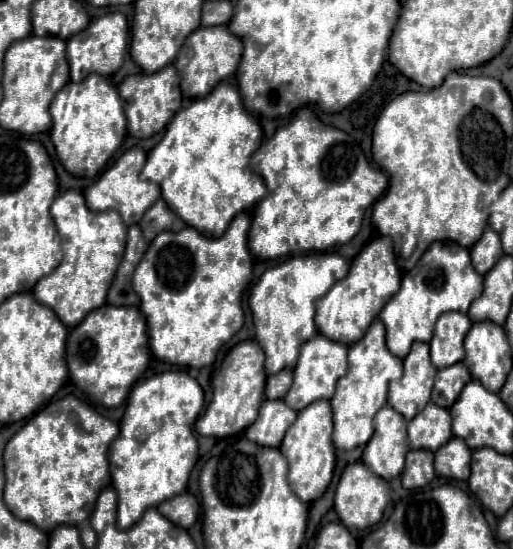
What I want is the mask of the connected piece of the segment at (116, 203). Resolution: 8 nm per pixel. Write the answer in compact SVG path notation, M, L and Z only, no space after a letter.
M137 147L125 151L125 153L115 161L115 165L111 165L89 189L84 190L87 207L89 207L91 211L115 209L115 211L119 211L119 215L121 215L121 219L123 219L123 223L125 223L127 227L139 223L141 217L143 217L143 213L145 213L155 201L160 198L163 199L161 187L157 187L155 181L143 179L143 175L141 175L141 171L143 171L143 167L145 167L145 163L147 163L149 153L151 153L151 151L146 152L143 151L143 149L137 149Z

